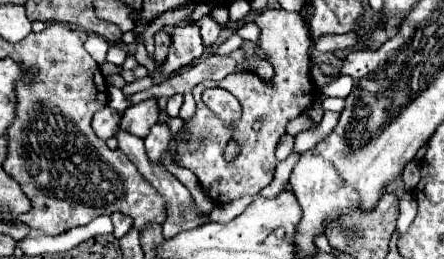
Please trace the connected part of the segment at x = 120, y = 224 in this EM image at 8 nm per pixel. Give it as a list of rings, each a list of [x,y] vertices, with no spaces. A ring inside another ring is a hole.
[[[113,213],[111,219],[113,219],[113,225],[115,225],[115,233],[113,235],[117,239],[121,239],[133,227],[133,219],[127,217],[127,215],[123,215],[123,213]]]

